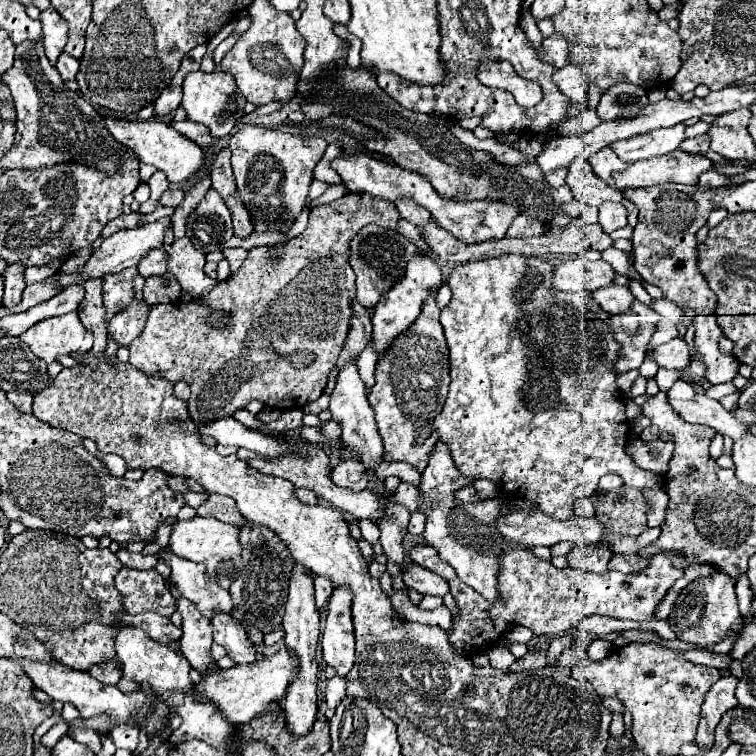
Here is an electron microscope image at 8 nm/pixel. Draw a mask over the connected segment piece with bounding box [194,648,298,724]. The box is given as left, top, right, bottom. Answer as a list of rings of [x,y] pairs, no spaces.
[[[282,648],[278,654],[258,660],[256,664],[242,664],[232,666],[228,670],[222,670],[218,674],[204,676],[194,686],[194,698],[206,700],[214,704],[230,722],[236,724],[248,724],[256,714],[268,710],[272,702],[282,702],[286,688],[290,680],[298,674],[298,660],[294,660],[286,648]]]

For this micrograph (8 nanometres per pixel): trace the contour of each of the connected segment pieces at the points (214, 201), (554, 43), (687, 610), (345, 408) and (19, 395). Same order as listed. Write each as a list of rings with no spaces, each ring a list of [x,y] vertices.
[[[214,188],[208,190],[202,202],[194,208],[192,216],[188,216],[186,236],[196,248],[204,252],[220,250],[220,244],[232,238],[230,210]]]
[[[552,34],[550,38],[546,38],[540,46],[540,52],[544,54],[544,60],[554,68],[564,68],[568,64],[568,44],[558,34]]]
[[[714,572],[710,576],[696,578],[688,586],[684,586],[678,594],[672,614],[668,616],[670,628],[678,634],[678,638],[684,642],[694,642],[698,646],[712,646],[712,644],[724,640],[732,628],[736,628],[736,632],[740,632],[742,618],[740,618],[738,600],[734,594],[734,584],[736,584],[734,578],[730,578],[722,572]]]
[[[356,358],[350,360],[350,364],[346,364],[338,376],[336,388],[330,396],[330,412],[332,412],[332,420],[342,426],[342,440],[348,444],[348,448],[352,452],[360,452],[356,454],[356,458],[362,460],[366,468],[374,468],[382,460],[384,446],[382,446],[382,438],[378,436],[378,428],[374,422],[374,410],[370,408],[368,398],[366,398],[366,386],[358,374]]]
[[[8,392],[8,400],[16,404],[20,412],[32,412],[32,394],[28,392]]]

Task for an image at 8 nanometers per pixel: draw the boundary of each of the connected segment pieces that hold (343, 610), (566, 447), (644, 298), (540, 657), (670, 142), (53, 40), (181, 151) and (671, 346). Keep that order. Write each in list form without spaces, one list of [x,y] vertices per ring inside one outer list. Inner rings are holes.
[[[334,588],[326,608],[322,652],[324,660],[334,666],[340,676],[346,676],[354,666],[354,628],[350,606],[350,588]]]
[[[504,254],[498,258],[478,260],[478,262],[468,262],[464,266],[456,266],[450,274],[448,286],[452,288],[452,300],[450,300],[448,308],[442,310],[440,322],[444,326],[444,336],[446,336],[448,348],[450,348],[450,378],[452,378],[452,382],[450,382],[450,392],[448,392],[444,410],[434,420],[434,428],[438,430],[444,444],[450,448],[454,466],[464,476],[488,478],[496,486],[500,486],[500,492],[504,496],[536,502],[544,514],[548,514],[556,520],[572,518],[574,516],[572,506],[582,498],[590,498],[596,492],[598,480],[604,474],[618,474],[628,486],[638,488],[638,490],[662,486],[660,476],[640,470],[624,450],[628,432],[630,432],[630,422],[626,420],[626,414],[624,414],[624,396],[616,386],[616,372],[612,370],[612,364],[614,364],[614,358],[616,358],[620,346],[612,338],[610,326],[604,322],[604,312],[596,306],[596,302],[592,298],[588,298],[588,292],[556,292],[552,288],[552,266],[538,256],[524,256],[524,254]]]
[[[630,278],[628,288],[630,288],[630,292],[632,292],[640,302],[644,302],[644,304],[650,304],[650,302],[652,302],[652,298],[646,294],[646,290],[644,290],[644,286],[642,286],[642,282],[640,282],[640,280]]]
[[[528,652],[524,658],[516,660],[506,672],[526,672],[534,668],[544,668],[546,666],[546,652]]]
[[[676,124],[672,128],[662,128],[644,136],[634,136],[630,140],[620,140],[612,144],[612,150],[618,154],[620,160],[632,164],[638,160],[648,160],[654,156],[662,156],[668,152],[678,150],[680,142],[684,140],[684,124]]]
[[[54,8],[42,10],[40,12],[40,24],[42,24],[42,34],[44,34],[44,48],[46,48],[46,56],[52,64],[56,64],[58,56],[62,54],[66,40],[68,40],[68,28],[66,28],[66,20],[62,20],[62,16],[58,16],[58,12],[54,12]]]
[[[102,116],[102,120],[104,120],[110,136],[114,136],[114,140],[132,148],[140,156],[140,162],[152,164],[158,170],[162,170],[170,182],[182,182],[182,180],[190,178],[190,174],[194,174],[204,164],[202,148],[198,144],[194,144],[192,140],[188,140],[186,136],[182,136],[180,132],[176,132],[166,122],[158,122],[158,120],[130,122],[130,120],[120,120],[120,118],[112,118],[112,116]]]
[[[674,338],[666,344],[656,346],[658,348],[658,366],[660,368],[672,368],[672,370],[684,370],[690,364],[690,356],[688,356],[688,346],[684,342],[684,338]]]

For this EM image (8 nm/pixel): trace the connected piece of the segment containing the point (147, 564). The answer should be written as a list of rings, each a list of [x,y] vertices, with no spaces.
[[[120,548],[116,552],[116,556],[118,556],[118,560],[122,560],[124,566],[136,568],[136,570],[150,570],[158,562],[158,556],[148,556],[148,554],[142,554],[142,552],[130,552],[126,548]]]

